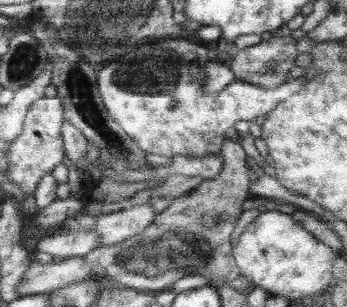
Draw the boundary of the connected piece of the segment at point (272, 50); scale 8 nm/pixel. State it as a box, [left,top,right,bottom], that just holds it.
[230,36,297,90]

